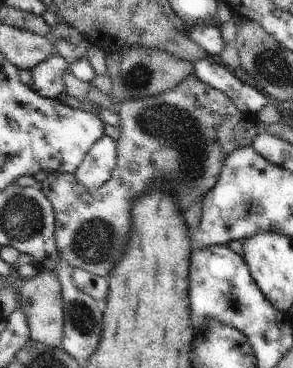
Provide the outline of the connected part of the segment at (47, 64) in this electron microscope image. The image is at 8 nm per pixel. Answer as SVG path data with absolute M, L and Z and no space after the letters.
M52 55L30 71L32 82L29 87L42 98L58 99L64 94L63 78L68 72L69 65L62 55Z

